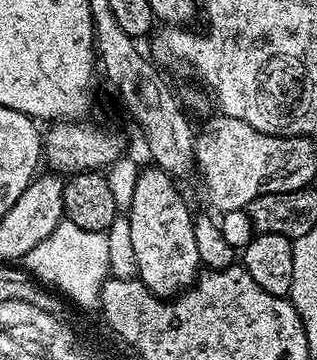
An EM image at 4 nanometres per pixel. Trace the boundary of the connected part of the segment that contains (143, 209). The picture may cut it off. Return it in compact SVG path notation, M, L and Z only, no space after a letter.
M155 167L141 168L138 179L134 183L134 199L126 210L128 217L128 245L132 248L132 257L136 260L135 276L156 297L165 299L179 294L195 282L202 266L198 259L198 243L194 239L194 213L188 210L179 191L177 182L171 173L165 173Z

